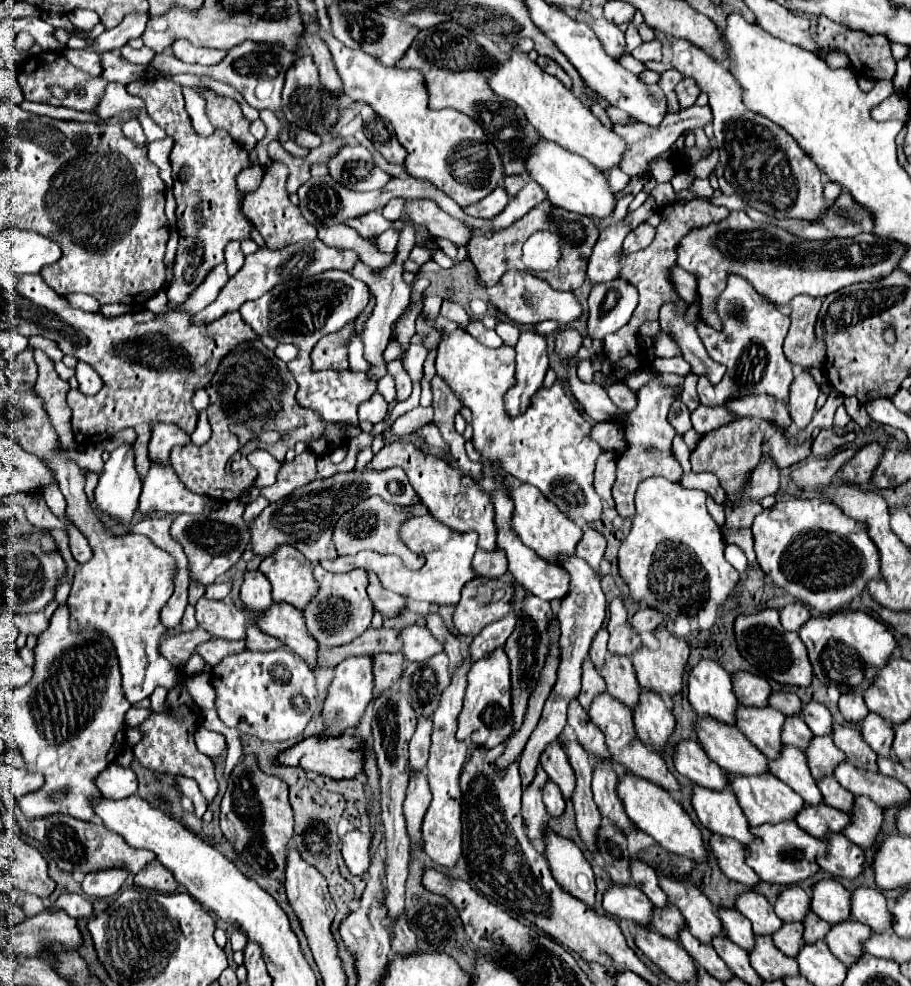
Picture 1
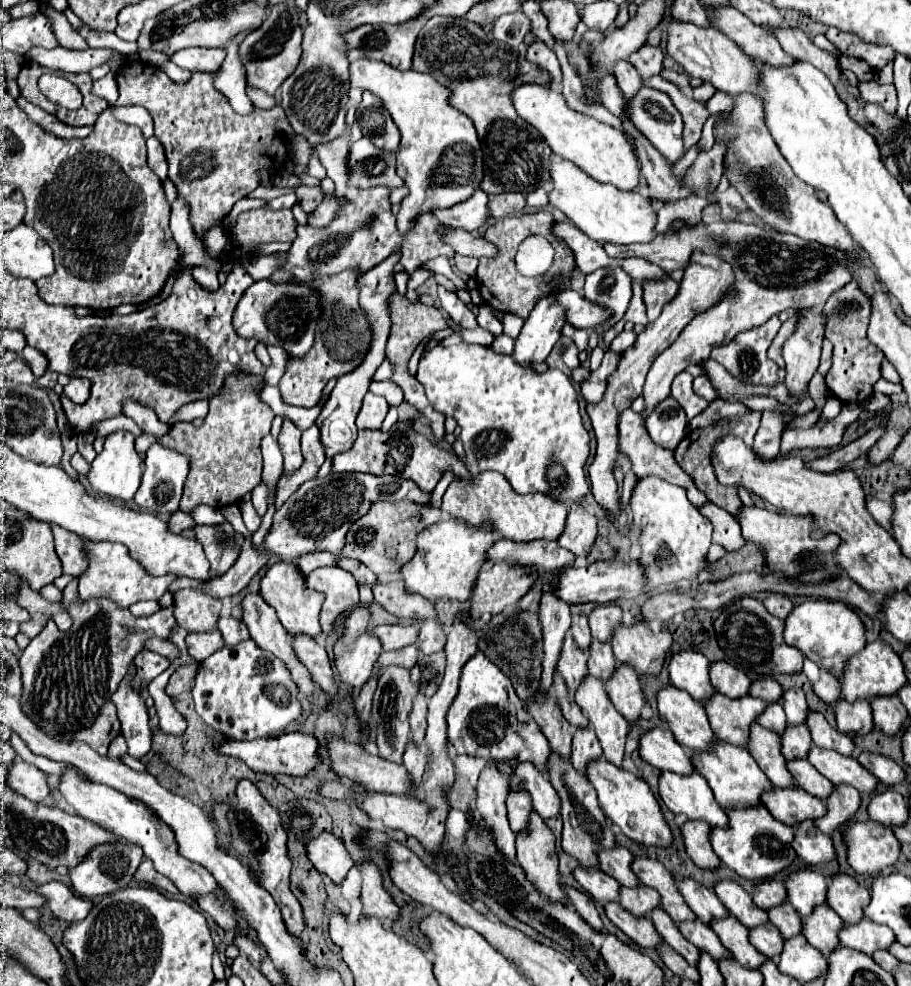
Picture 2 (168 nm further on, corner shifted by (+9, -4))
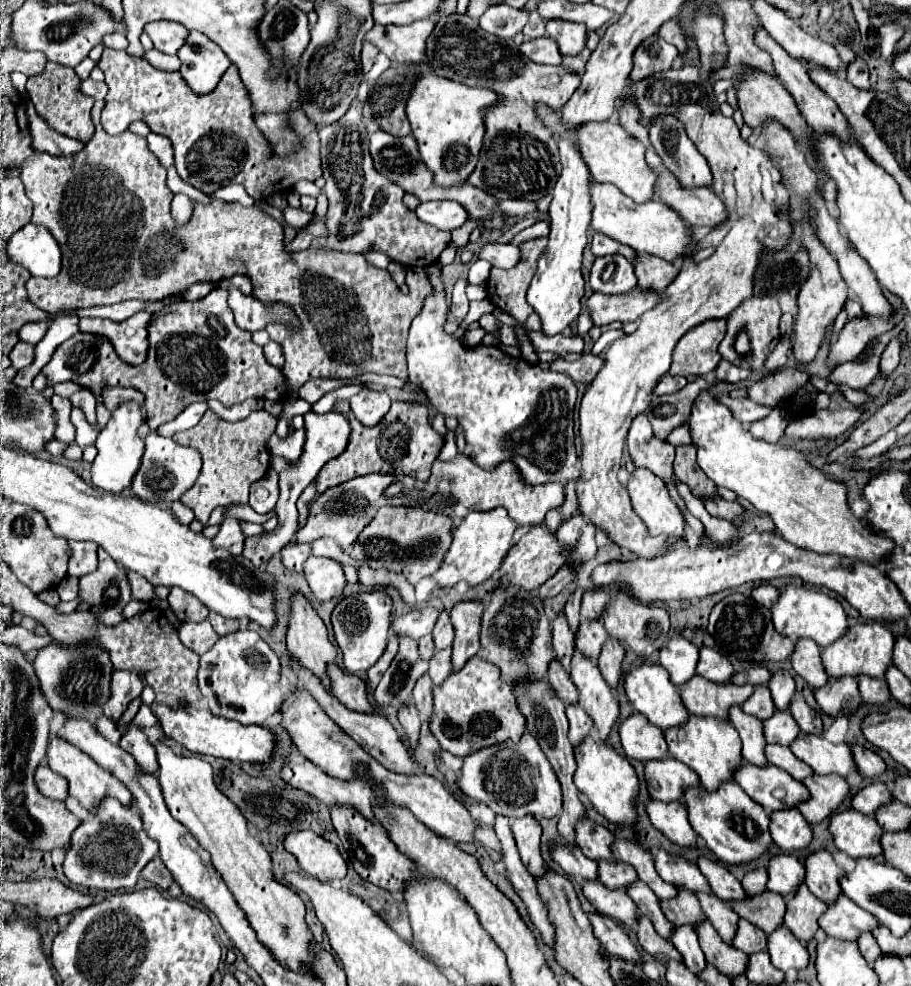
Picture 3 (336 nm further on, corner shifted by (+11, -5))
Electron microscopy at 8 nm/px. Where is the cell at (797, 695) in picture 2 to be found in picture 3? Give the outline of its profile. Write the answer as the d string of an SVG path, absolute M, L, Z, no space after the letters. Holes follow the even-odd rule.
M778 671L772 675L770 683L768 683L770 691L772 691L772 699L778 711L788 711L794 693L796 693L796 683L792 679L792 675L788 671Z

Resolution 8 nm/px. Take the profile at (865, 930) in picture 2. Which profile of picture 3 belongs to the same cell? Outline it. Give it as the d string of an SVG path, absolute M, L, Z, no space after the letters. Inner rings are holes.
M840 895L838 901L828 905L828 911L820 917L820 927L828 937L858 941L862 933L872 933L876 927L880 927L880 923L868 911L852 903L846 895Z

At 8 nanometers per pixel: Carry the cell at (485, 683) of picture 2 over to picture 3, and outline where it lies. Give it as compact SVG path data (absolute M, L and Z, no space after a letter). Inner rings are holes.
M472 657L456 675L450 675L434 689L434 715L430 729L444 751L466 757L472 751L504 741L516 743L520 735L526 733L526 719L518 709L510 685L502 681L500 669L480 657Z

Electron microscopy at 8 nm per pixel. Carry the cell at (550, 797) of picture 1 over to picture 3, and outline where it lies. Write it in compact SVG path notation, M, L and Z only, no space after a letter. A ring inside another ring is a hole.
M526 733L520 739L520 743L506 741L464 757L464 767L460 771L458 787L474 801L482 801L494 813L506 815L510 819L524 817L530 813L540 821L556 817L562 809L560 783L546 755L542 753L540 745L530 733Z

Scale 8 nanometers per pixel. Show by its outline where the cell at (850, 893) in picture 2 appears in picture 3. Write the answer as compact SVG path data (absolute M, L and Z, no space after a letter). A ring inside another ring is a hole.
M818 851L806 859L806 879L808 889L824 903L836 903L840 891L840 875L846 875L844 869L836 865L828 851Z

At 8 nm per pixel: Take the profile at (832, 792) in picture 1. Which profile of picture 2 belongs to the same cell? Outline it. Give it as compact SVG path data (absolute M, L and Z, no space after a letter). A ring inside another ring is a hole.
M788 760L786 768L792 774L792 778L796 780L796 784L802 786L806 792L810 792L822 800L826 800L830 796L832 784L818 770L814 770L806 760Z

